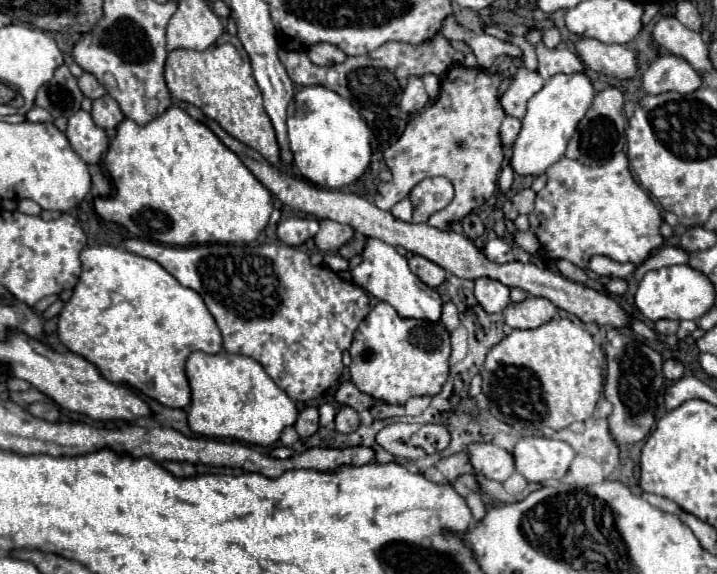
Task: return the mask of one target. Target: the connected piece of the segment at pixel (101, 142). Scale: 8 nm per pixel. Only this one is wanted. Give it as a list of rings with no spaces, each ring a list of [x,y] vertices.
[[[78,111],[74,113],[70,119],[68,119],[68,129],[66,129],[66,135],[70,139],[70,145],[72,149],[80,155],[80,159],[88,165],[96,165],[102,161],[106,149],[108,149],[108,135],[104,129],[100,129],[94,121],[92,121],[92,115],[86,113],[86,111]]]

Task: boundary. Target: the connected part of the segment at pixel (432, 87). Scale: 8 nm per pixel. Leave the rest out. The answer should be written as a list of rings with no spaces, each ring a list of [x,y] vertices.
[[[424,75],[422,81],[424,81],[424,87],[426,87],[428,97],[430,97],[430,99],[436,99],[438,89],[440,89],[440,79],[438,79],[436,75]]]

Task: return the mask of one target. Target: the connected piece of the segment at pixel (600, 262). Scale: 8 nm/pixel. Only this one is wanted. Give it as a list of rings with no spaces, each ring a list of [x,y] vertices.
[[[598,255],[598,257],[592,257],[590,259],[590,271],[594,271],[596,275],[604,277],[604,279],[610,279],[610,277],[628,277],[636,267],[632,263],[618,263],[610,257],[604,257],[604,255]]]

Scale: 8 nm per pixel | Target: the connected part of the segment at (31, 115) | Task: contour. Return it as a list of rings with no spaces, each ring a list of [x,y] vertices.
[[[34,105],[34,107],[26,113],[26,119],[28,119],[28,121],[40,121],[40,123],[54,121],[54,117],[52,117],[46,109],[42,109],[42,107],[38,107],[38,105]]]

